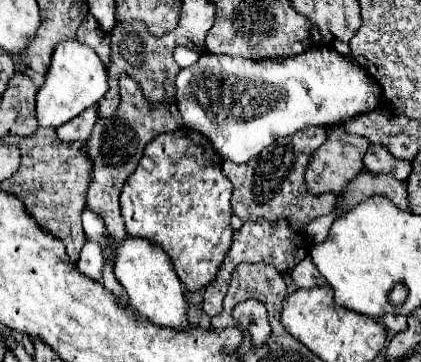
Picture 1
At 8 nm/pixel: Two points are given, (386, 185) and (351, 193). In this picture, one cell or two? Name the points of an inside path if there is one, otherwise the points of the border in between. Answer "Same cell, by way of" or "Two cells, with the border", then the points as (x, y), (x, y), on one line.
Same cell, by way of (369, 184)

